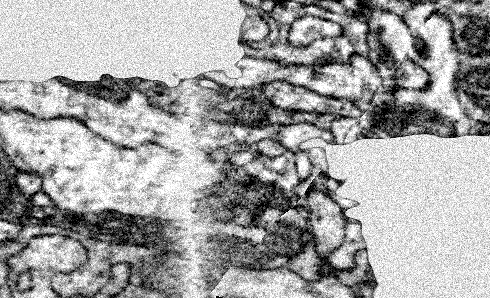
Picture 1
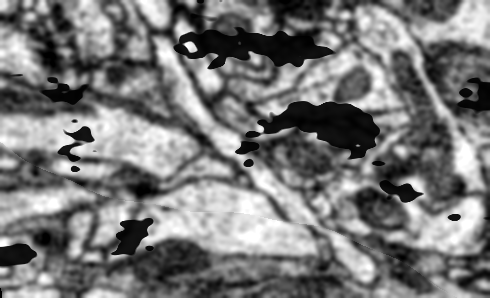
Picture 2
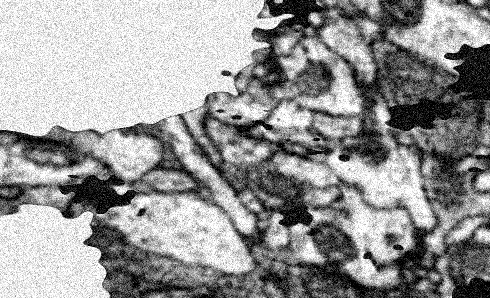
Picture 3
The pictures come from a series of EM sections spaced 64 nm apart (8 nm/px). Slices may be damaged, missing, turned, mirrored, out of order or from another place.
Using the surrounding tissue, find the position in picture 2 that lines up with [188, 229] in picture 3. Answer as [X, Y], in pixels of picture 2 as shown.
[258, 226]

